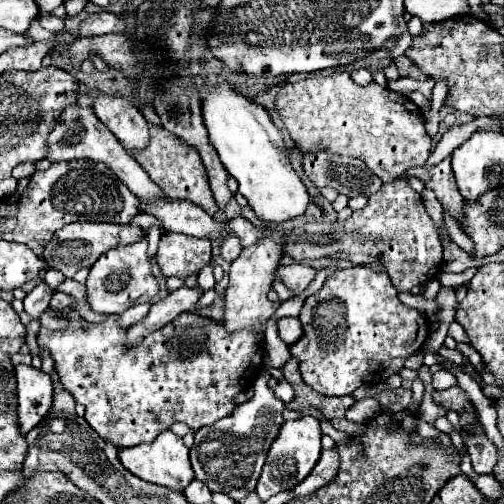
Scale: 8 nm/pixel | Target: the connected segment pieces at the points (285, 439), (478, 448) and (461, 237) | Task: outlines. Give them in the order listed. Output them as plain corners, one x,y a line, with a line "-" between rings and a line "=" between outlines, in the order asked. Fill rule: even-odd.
311,415
301,417
297,421
285,421
279,437
273,441
269,453
267,453
267,461
263,467
263,473
259,477
257,483
257,495
267,501
271,495
281,493
281,491
291,491
295,485
299,485
315,467
315,463
319,461
321,455
321,427
319,421
=
463,433
463,441
469,449
473,469
477,473
491,473
497,461
497,449
493,441
487,439
487,435
467,435
467,433
=
444,210
443,217
451,240
461,249
471,254
474,251
472,240
464,233
463,230
461,230
455,219
453,219
448,211

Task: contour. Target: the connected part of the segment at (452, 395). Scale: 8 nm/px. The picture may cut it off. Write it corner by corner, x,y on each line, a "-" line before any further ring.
451,387
451,389
445,389
445,391
435,391
433,393
433,401
445,409
453,409
457,413
471,407
471,401
467,397
467,393
461,389
461,387

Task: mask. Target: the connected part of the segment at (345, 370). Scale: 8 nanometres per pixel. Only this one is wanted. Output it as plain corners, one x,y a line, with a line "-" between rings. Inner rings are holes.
349,267
331,273
321,291
305,299
299,321
303,325
303,337
289,349
299,361
303,381
321,395
351,395
361,385
377,385
387,381
403,369
405,359
417,353
429,335
429,321
419,311
405,307
397,299
397,291
389,275
367,267

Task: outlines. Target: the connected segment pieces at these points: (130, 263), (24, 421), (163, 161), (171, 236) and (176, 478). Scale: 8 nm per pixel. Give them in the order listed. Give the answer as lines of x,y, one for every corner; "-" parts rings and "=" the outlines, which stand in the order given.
147,239
125,247
115,247
113,251
101,255
101,259
97,259
97,263
91,267
85,281
85,299
89,307
97,313
107,315
119,315
137,303
147,303
157,293
159,285
157,279
151,275
151,263
147,259
=
17,365
17,397
19,397
19,429
31,431
51,409
53,385
51,377
33,365
=
151,125
149,131
151,131
149,147
141,153
133,153
133,157
141,163
141,167
149,173
149,177
163,189
163,193
169,199
195,203
201,209
205,209
209,215
215,215
217,205
215,205
215,199
213,199
213,193
211,193
211,187
209,187
207,171
201,163
201,157
197,153
197,149
193,149
191,145
179,143
179,137
173,137
163,127
=
163,233
155,261
163,277
199,275
211,263
211,241
179,233
=
163,431
153,443
119,449
119,461
123,463
123,467
127,471
141,477
143,481
165,485
175,491
183,491
195,479
191,463
189,463
189,449
183,445
181,437
177,437
173,431

